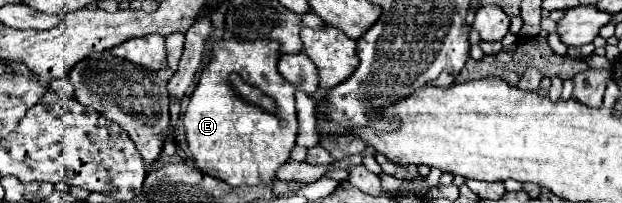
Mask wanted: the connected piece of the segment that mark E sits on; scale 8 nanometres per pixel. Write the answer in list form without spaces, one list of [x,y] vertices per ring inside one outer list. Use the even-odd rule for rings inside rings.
[[[237,38],[231,40],[221,40],[219,44],[213,46],[213,58],[201,72],[199,84],[195,86],[189,106],[183,114],[183,124],[185,124],[185,138],[193,156],[195,166],[229,186],[241,186],[241,184],[261,184],[261,182],[273,182],[277,176],[277,170],[289,160],[291,150],[295,146],[297,138],[297,108],[295,108],[295,86],[289,84],[287,80],[281,78],[277,70],[277,58],[279,58],[279,46],[273,40],[257,40],[257,42],[237,42]],[[231,72],[241,74],[241,78],[253,86],[263,88],[263,92],[271,94],[277,100],[277,114],[269,114],[257,106],[243,104],[237,94],[233,94],[227,76]]]

